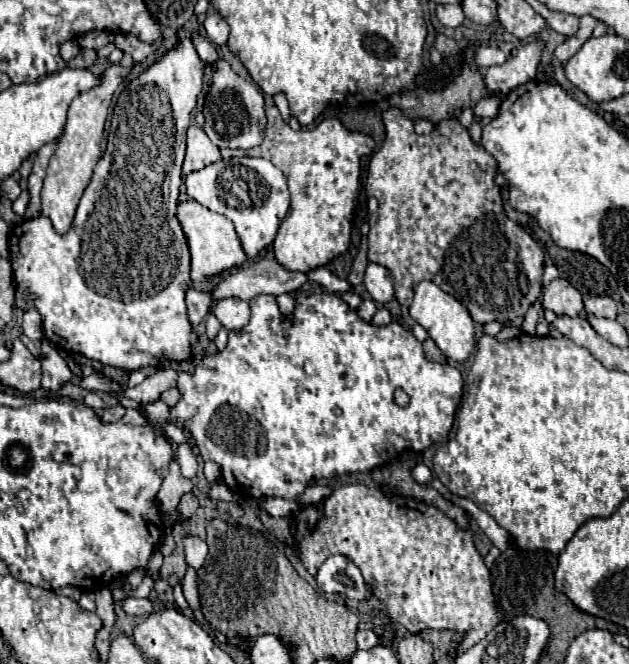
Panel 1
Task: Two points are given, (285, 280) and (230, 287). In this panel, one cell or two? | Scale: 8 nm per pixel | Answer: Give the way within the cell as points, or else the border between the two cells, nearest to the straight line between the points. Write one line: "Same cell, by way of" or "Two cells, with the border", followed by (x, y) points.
Same cell, by way of (269, 267)

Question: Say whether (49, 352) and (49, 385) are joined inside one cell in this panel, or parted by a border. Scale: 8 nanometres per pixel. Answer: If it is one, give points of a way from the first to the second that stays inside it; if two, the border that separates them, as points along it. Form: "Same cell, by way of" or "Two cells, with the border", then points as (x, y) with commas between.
Same cell, by way of (54, 383)

